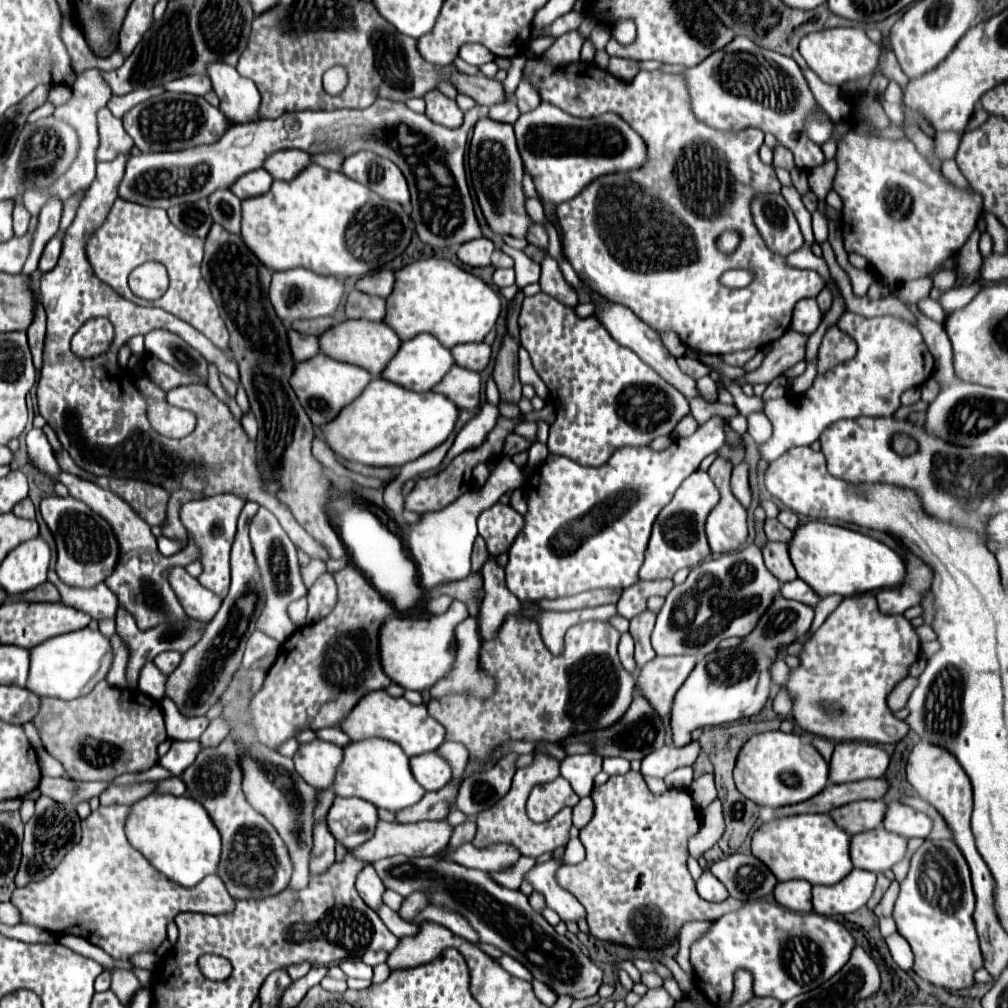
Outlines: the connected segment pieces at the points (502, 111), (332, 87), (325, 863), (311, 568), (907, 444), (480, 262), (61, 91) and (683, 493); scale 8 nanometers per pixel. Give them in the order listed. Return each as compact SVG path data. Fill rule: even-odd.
M507 99L505 103L499 103L497 107L489 109L489 119L493 119L493 121L501 121L501 123L513 125L517 121L517 117L519 117L519 109L511 99Z
M333 67L323 75L323 87L329 94L339 94L347 85L345 69L343 67Z
M325 819L315 825L315 847L311 857L311 875L323 873L335 861L335 837L329 833Z
M313 559L305 569L301 569L303 583L305 583L307 587L311 587L313 581L315 581L321 573L325 573L325 561L321 561L321 559Z
M905 434L895 435L892 447L897 453L913 453L913 451L917 451L918 449L916 441Z
M481 237L481 239L473 239L473 241L463 243L459 247L459 251L457 251L457 257L465 265L483 267L483 265L491 263L491 253L493 253L493 243L489 239L485 239L485 237Z
M57 85L57 87L53 87L51 91L49 91L49 95L47 95L47 101L49 103L53 103L55 107L59 107L59 105L65 105L67 101L71 101L71 89L69 87L61 87L61 85Z
M695 471L681 483L671 503L663 507L657 521L653 523L653 533L649 539L649 547L645 551L645 563L639 571L639 577L643 581L671 579L679 569L693 569L697 563L709 557L711 549L705 537L705 519L709 511L717 505L717 501L719 491L711 483L707 471Z

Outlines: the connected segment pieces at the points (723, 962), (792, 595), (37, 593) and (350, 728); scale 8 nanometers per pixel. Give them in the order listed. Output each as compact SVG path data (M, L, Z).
M757 899L715 919L691 945L691 963L697 973L695 987L699 979L701 993L715 1007L729 1001L739 969L753 975L755 997L775 997L785 1003L831 979L849 961L853 949L855 939L839 921L819 913L795 913L779 903Z
M795 579L795 581L789 581L789 583L783 583L781 585L781 595L787 597L787 599L795 599L795 601L801 601L805 605L811 605L811 607L817 607L817 603L821 601L821 597L801 579Z
M45 581L41 587L29 591L29 593L23 593L21 599L29 601L29 603L39 603L39 601L49 601L49 603L59 603L59 591L57 587L53 587L53 583Z
M387 691L367 693L363 701L359 701L359 705L349 713L349 719L341 723L341 729L351 737L351 741L363 741L371 737L393 741L401 745L409 757L437 751L445 741L445 727L429 717L427 705L413 705L403 697L387 695Z

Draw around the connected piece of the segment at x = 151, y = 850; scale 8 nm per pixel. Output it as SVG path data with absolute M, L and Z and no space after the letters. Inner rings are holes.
M155 793L143 797L131 805L125 831L129 843L133 843L159 873L183 887L199 885L203 877L217 875L217 865L221 861L221 835L207 811L189 797Z

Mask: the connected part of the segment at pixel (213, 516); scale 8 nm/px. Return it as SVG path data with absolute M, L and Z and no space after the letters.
M223 493L215 497L205 497L201 501L189 501L181 507L181 521L201 553L199 561L203 565L203 573L199 575L199 583L217 593L219 597L225 597L229 591L229 551L243 505L245 499L231 493Z

